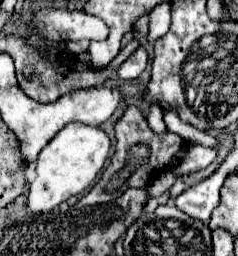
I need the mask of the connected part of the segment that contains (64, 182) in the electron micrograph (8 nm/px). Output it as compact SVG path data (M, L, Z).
M69 123L65 125L39 153L37 165L35 165L35 179L29 187L29 199L27 207L33 213L45 213L57 207L59 203L67 201L71 195L83 193L97 177L97 173L103 169L107 157L109 157L111 141L109 135L97 127L97 125L85 125L85 123Z

